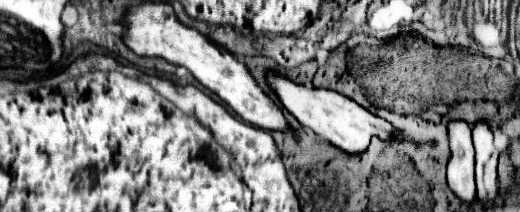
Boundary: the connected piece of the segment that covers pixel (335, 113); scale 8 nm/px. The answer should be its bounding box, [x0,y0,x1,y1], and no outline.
[268,73,406,155]

